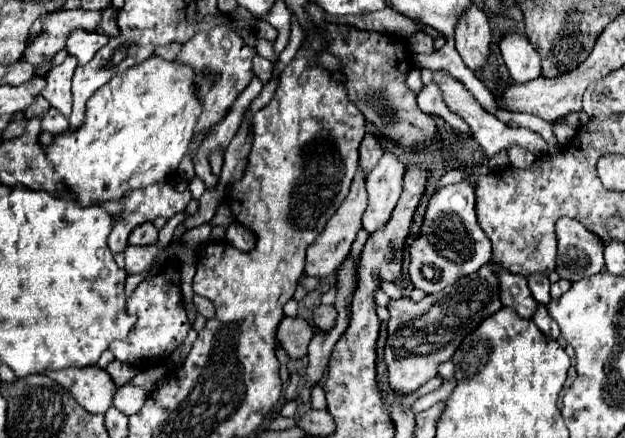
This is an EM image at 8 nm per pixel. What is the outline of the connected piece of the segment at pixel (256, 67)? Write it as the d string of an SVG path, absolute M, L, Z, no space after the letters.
M255 56L253 60L253 72L255 76L261 78L261 82L267 82L271 78L271 72L273 72L273 64L261 56Z

